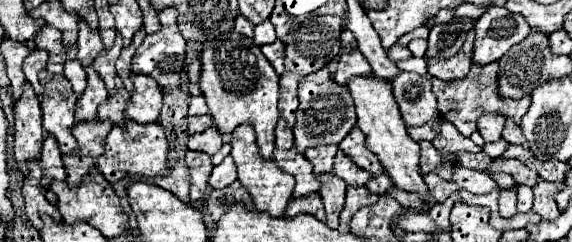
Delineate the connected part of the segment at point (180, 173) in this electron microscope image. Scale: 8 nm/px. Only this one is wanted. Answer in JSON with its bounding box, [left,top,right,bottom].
[156,161,190,203]

